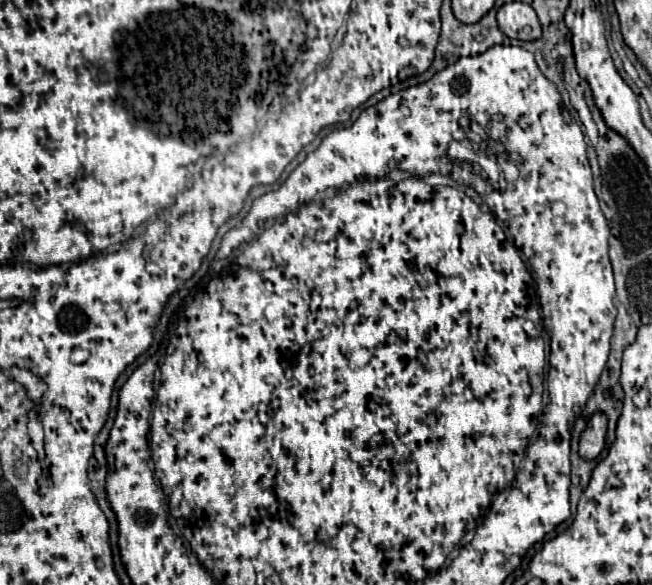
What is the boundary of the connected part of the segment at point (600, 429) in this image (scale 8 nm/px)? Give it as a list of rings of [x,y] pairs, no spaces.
[[[595,413],[589,419],[587,429],[583,431],[579,441],[581,459],[587,459],[587,461],[595,459],[605,447],[605,437],[607,437],[607,417],[605,413]]]

